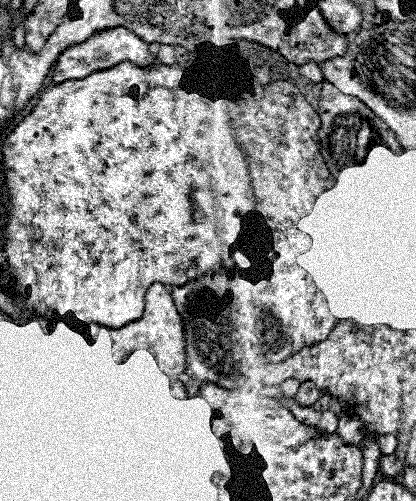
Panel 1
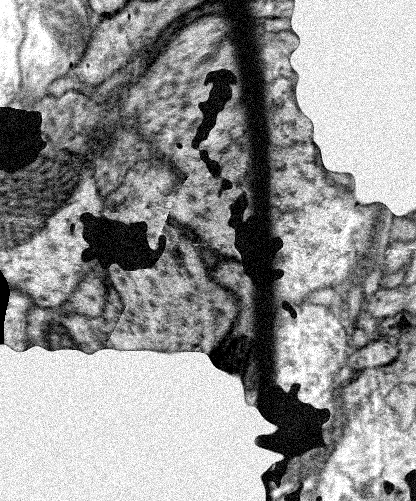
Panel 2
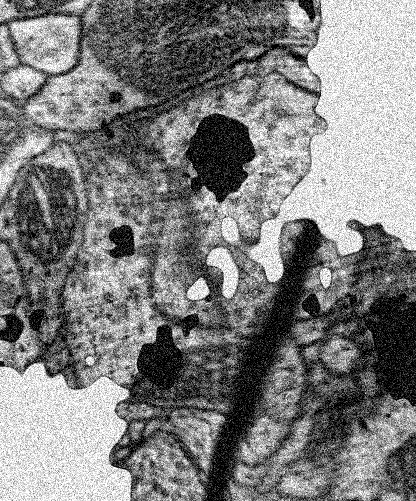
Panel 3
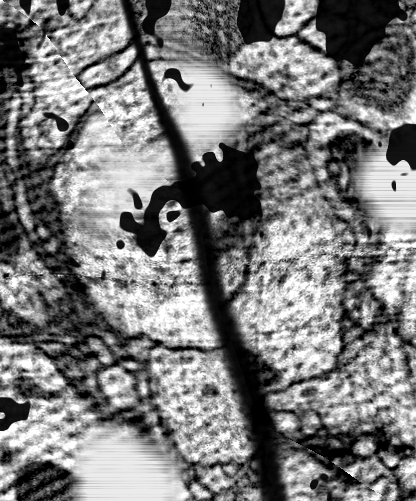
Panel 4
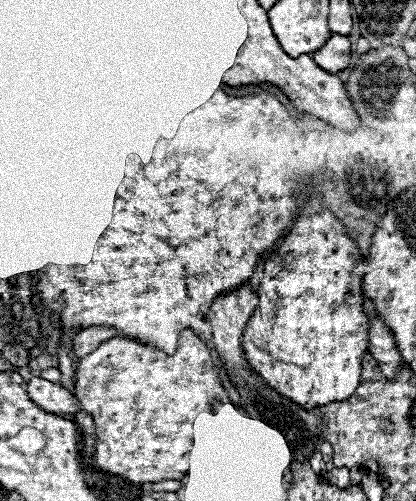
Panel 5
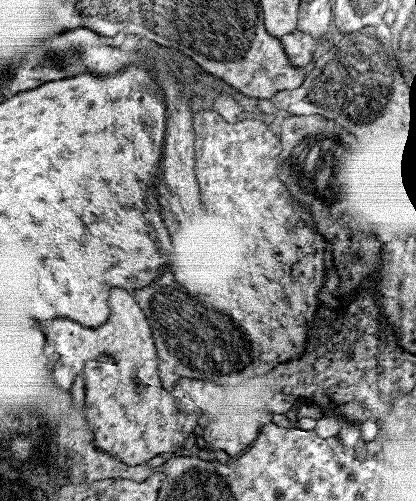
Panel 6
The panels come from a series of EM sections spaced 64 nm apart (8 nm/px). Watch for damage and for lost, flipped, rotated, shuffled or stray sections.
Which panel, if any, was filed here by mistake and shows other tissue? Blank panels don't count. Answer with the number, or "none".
none

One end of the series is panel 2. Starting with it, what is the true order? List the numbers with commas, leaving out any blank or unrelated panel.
2, 5, 4, 3, 1, 6

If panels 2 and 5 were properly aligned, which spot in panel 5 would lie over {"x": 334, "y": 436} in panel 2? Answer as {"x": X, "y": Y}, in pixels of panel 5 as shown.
{"x": 100, "y": 479}

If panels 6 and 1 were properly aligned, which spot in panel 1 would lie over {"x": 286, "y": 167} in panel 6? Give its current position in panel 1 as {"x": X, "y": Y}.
{"x": 327, "y": 144}

